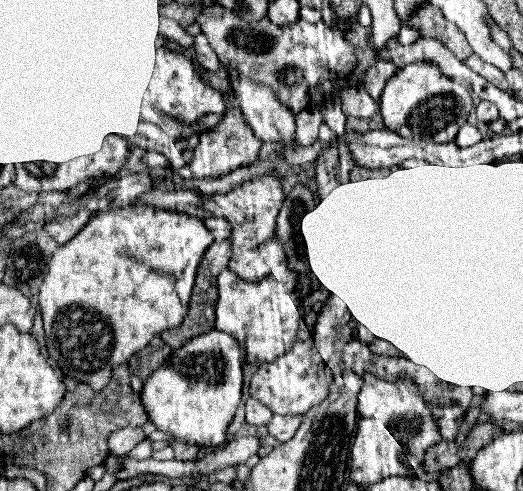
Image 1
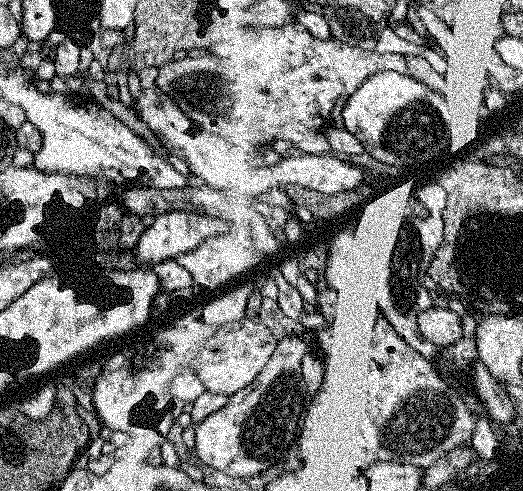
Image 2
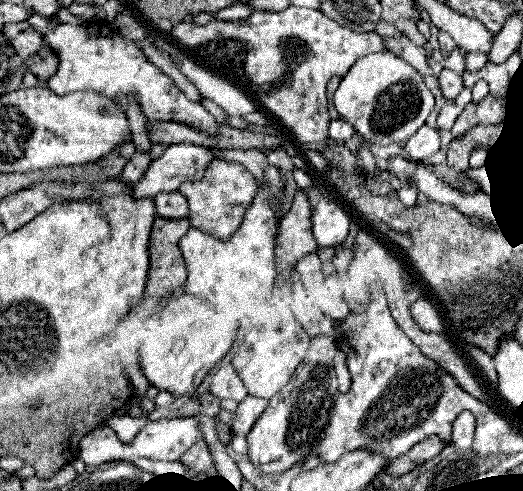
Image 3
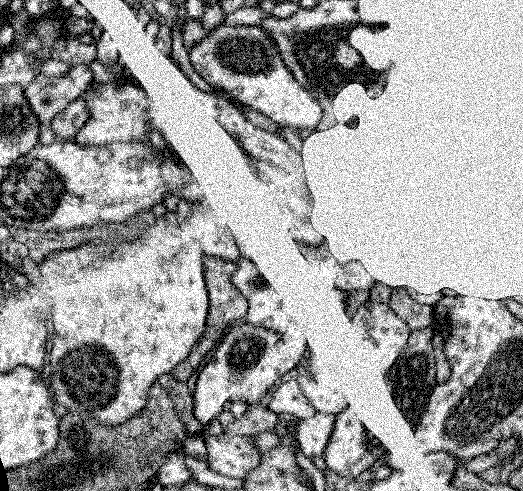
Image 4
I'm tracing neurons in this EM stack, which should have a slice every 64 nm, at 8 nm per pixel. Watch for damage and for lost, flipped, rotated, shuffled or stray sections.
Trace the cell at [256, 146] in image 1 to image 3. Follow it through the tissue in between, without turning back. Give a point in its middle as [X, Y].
[181, 163]

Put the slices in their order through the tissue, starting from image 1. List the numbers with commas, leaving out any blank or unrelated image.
1, 2, 3, 4

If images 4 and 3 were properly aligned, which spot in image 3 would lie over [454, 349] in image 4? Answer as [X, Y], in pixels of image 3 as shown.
[352, 366]

